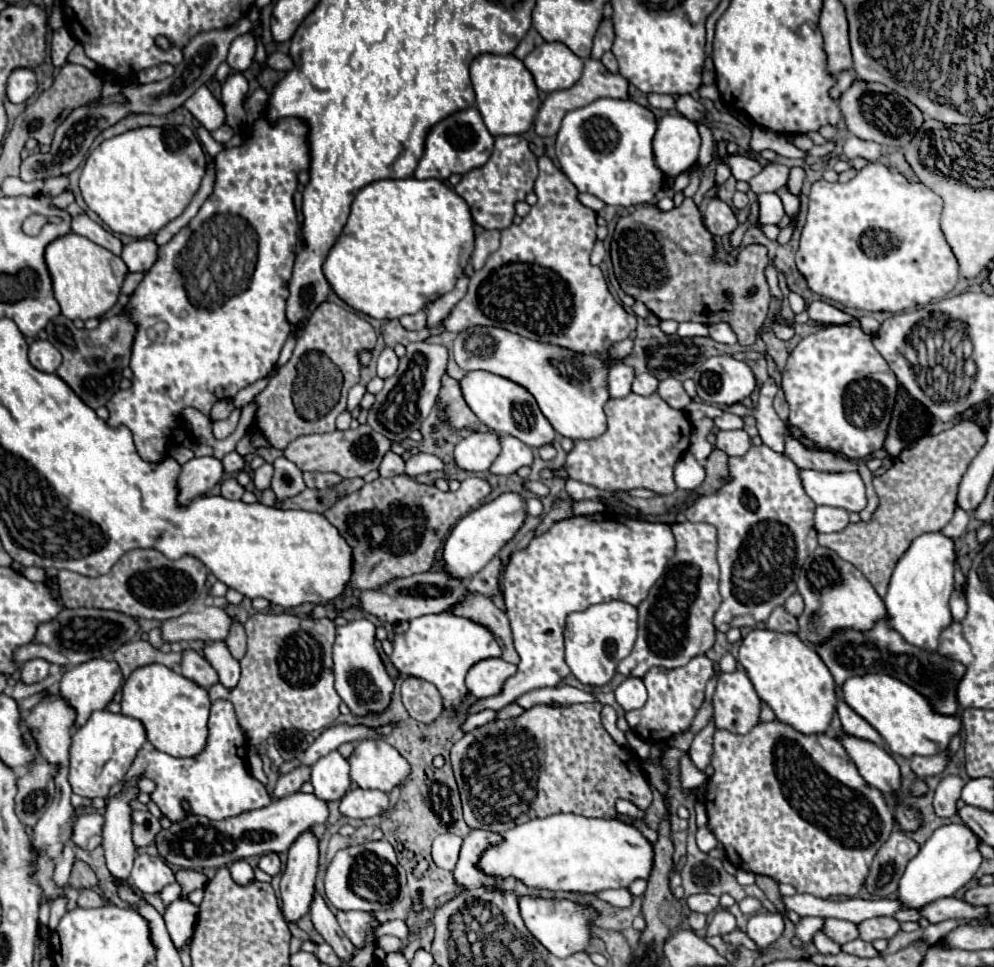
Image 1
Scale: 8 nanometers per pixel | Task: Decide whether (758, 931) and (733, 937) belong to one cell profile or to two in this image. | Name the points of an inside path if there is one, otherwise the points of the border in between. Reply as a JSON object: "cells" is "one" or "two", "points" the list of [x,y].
{"cells":"two","points":[[745,932],[758,946],[760,946],[760,948],[763,948],[764,950]]}

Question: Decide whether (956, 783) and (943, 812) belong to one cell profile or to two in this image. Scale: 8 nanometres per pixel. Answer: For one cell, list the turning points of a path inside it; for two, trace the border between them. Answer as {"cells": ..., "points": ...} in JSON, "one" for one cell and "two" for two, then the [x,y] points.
{"cells":"one","points":[[949,799]]}

